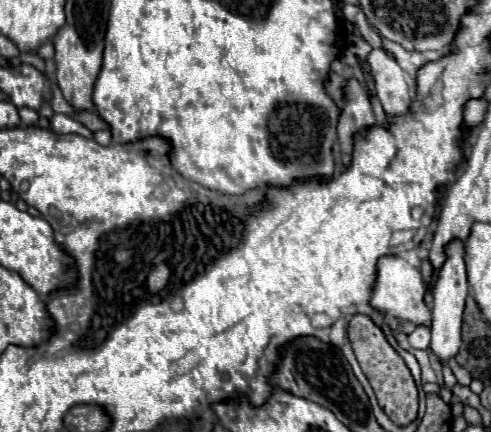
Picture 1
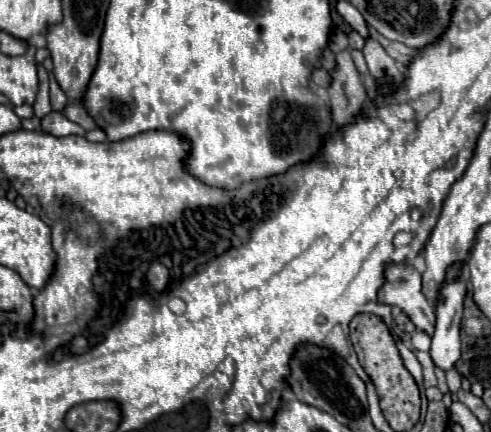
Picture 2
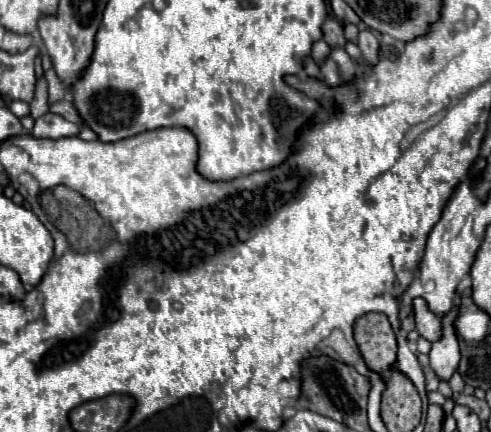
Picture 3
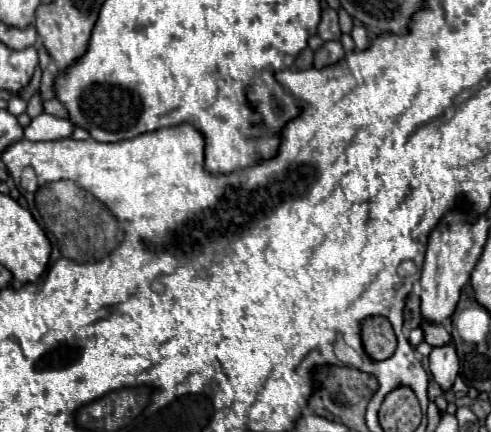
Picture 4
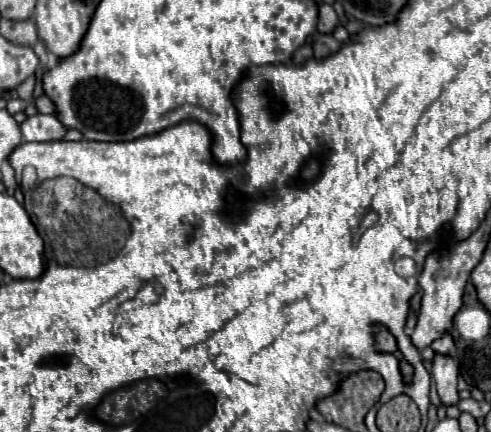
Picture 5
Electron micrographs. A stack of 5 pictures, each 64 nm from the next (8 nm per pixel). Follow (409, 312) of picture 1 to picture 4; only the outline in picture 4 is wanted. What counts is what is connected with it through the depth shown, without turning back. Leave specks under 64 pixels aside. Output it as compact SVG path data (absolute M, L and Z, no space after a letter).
M422 320L420 328L424 330L424 340L430 344L430 346L444 346L448 344L452 338L450 338L450 332L446 330L444 324L432 324L432 322L426 322Z

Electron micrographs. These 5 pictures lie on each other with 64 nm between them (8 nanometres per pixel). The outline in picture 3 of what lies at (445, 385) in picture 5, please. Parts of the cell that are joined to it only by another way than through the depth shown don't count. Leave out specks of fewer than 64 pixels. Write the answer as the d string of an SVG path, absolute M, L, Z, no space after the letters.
M454 304L450 312L442 316L442 336L440 340L432 342L430 350L430 366L442 380L450 380L460 362L460 344L454 328L456 316L458 316L458 304Z

